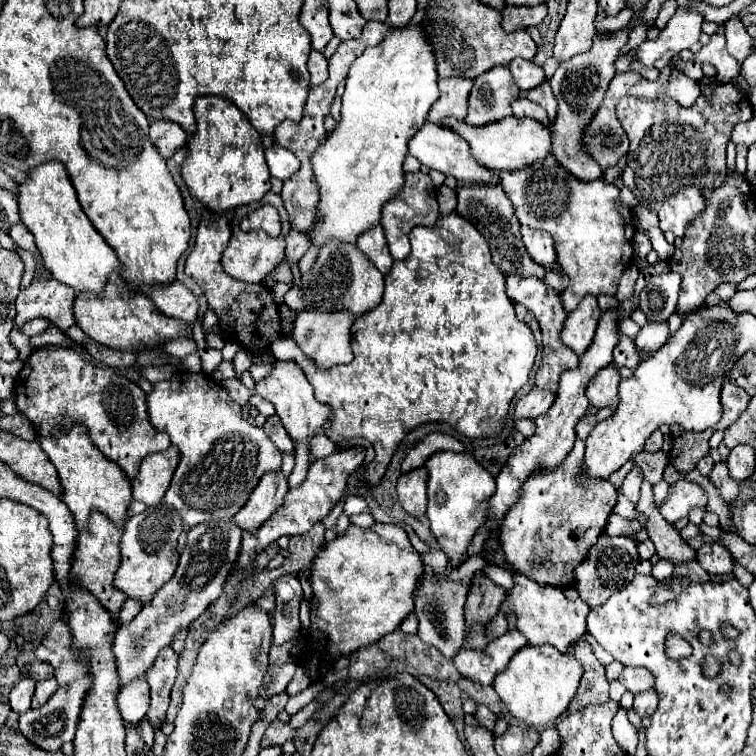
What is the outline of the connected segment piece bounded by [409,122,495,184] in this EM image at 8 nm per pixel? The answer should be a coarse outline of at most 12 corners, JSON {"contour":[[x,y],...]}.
{"contour":[[425,122],[409,154],[463,182],[495,182],[463,136]]}

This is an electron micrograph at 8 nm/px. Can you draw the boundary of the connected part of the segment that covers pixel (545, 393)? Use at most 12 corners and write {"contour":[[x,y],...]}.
{"contour":[[541,388],[517,400],[513,420],[545,414],[555,394]]}

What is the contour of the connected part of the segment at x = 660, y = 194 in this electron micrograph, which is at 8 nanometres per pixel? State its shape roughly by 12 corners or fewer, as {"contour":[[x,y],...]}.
{"contour":[[625,96],[623,184],[683,238],[723,184],[735,126],[691,108]]}

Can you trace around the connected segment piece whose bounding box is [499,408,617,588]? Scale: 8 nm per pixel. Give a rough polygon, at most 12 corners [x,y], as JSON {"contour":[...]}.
{"contour":[[577,424],[569,456],[535,472],[501,524],[511,572],[547,586],[575,568],[617,502],[583,474]]}

